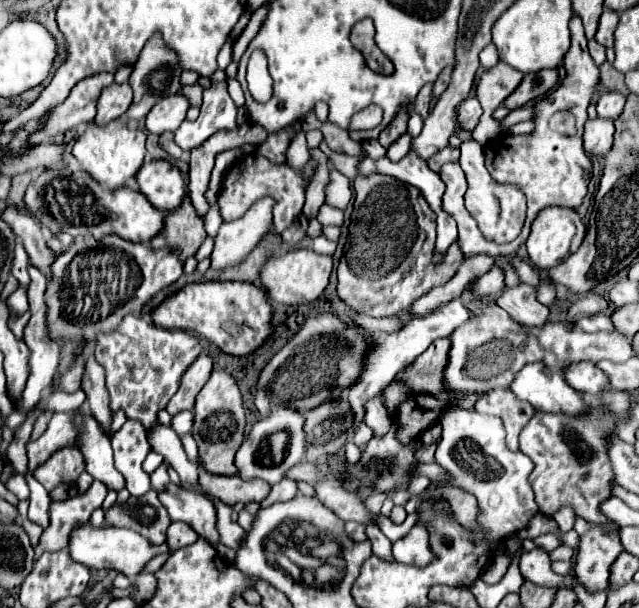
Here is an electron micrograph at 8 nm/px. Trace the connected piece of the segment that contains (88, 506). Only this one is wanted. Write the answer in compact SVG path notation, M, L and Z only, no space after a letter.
M94 481L84 495L74 495L64 501L52 501L50 505L50 527L44 529L40 545L34 549L36 562L46 551L60 551L68 545L70 533L86 523L94 509L98 509L108 493L104 483Z

